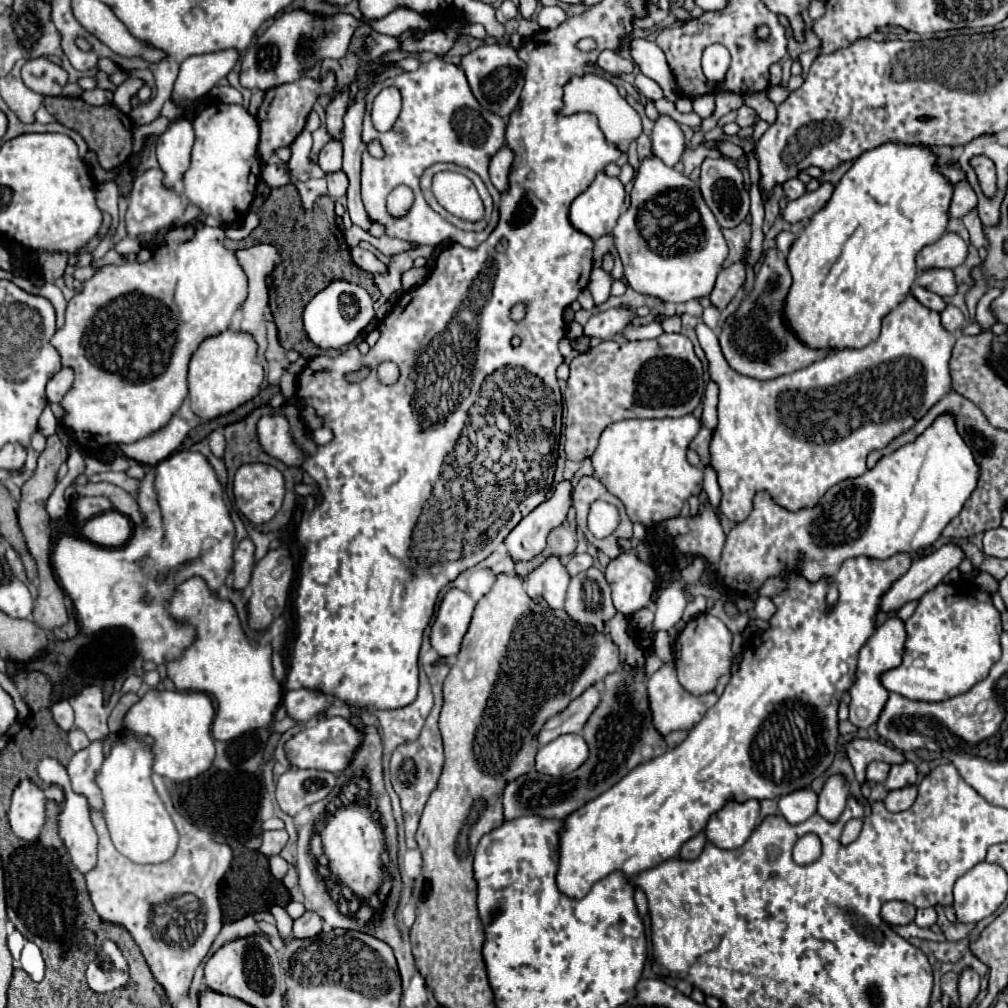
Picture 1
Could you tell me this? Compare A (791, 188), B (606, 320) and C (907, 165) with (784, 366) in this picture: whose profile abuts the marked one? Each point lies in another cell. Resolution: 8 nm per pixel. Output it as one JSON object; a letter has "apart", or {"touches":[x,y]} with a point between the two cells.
{"A":"apart","B":"apart","C":{"touches":[783,318]}}

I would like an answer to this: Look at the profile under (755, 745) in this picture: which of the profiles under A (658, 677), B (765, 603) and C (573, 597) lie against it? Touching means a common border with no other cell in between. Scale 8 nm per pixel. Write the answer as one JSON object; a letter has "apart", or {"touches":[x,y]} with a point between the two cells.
{"A":{"touches":[706,713]},"B":{"touches":[775,610]},"C":"apart"}

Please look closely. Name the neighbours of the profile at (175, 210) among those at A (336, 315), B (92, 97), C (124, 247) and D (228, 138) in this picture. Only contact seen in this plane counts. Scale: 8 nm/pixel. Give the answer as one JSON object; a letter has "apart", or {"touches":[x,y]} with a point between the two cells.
{"A":"apart","B":"apart","C":{"touches":[134,236]},"D":{"touches":[183,196]}}

